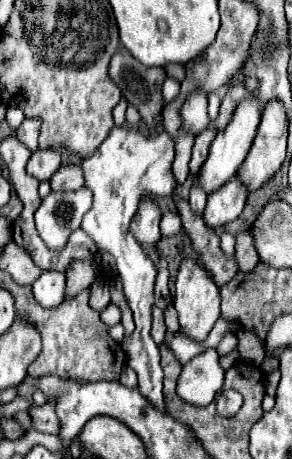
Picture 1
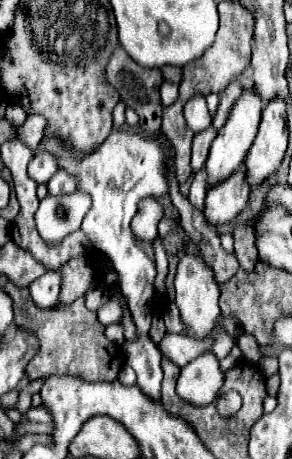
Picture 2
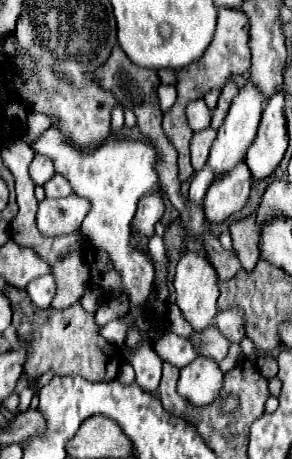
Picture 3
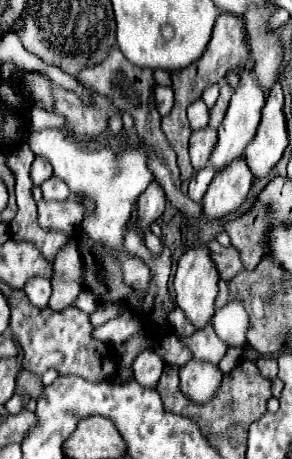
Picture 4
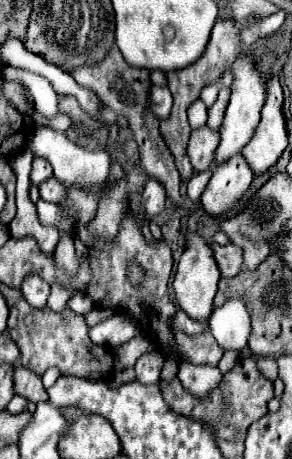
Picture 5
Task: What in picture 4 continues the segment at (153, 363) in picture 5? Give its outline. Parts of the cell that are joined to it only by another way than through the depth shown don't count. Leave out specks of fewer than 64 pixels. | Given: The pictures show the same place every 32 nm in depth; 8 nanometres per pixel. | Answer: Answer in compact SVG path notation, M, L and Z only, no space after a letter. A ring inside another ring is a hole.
M144 350L132 364L134 378L142 386L156 386L162 372L164 372L164 360L150 350Z

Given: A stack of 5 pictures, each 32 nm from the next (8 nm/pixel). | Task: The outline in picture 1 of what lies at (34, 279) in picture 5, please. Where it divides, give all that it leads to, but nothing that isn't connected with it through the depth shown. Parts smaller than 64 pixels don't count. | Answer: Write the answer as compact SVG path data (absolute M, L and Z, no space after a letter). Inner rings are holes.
M46 270L34 284L32 294L42 308L54 308L64 300L64 272Z

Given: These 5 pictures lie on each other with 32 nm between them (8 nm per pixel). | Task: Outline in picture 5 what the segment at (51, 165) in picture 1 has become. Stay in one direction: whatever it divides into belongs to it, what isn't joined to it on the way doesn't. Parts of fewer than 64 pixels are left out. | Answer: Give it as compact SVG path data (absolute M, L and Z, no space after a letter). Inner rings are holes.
M36 156L34 162L32 162L32 172L30 172L32 184L38 186L40 182L44 182L44 180L48 180L48 178L52 178L52 166L48 164L48 160Z

